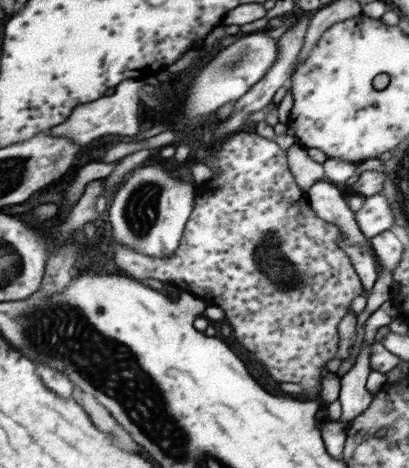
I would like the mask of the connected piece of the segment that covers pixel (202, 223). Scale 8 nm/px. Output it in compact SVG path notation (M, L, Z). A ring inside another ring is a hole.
M239 131L231 136L227 136L225 140L221 140L218 144L219 148L214 148L214 152L210 158L206 160L205 165L215 169L215 174L198 186L194 190L193 212L191 213L190 220L187 221L186 230L182 234L181 244L175 250L173 256L169 258L153 258L147 254L139 254L127 246L123 246L121 242L117 242L117 238L113 236L111 230L107 232L106 238L113 248L114 261L118 266L119 271L135 280L143 280L144 278L153 278L161 281L169 281L177 285L180 289L191 293L193 296L203 300L207 305L218 306L224 312L225 323L229 326L232 337L237 340L247 350L251 352L251 356L257 359L257 362L263 366L263 370L270 375L270 377L278 382L294 382L299 384L303 389L301 396L304 401L313 399L319 394L321 390L321 366L333 358L335 351L337 351L337 322L341 320L341 316L347 312L347 304L351 302L351 298L355 296L355 288L357 294L360 294L361 284L355 269L351 268L345 252L341 252L335 244L337 236L341 234L341 230L335 224L329 224L325 220L321 220L315 216L315 212L311 210L306 202L305 192L295 184L294 178L291 176L290 170L287 170L287 162L285 162L285 152L275 144L274 141L267 140L254 133L247 133Z

